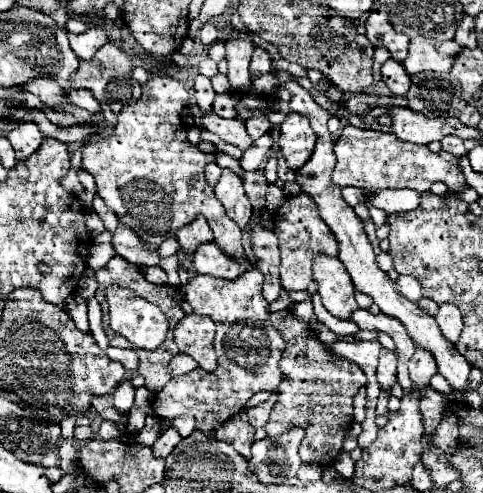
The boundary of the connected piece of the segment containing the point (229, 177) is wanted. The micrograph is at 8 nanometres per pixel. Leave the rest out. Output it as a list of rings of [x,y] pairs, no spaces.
[[[224,168],[214,192],[216,192],[216,198],[222,202],[222,206],[226,208],[228,216],[240,228],[246,228],[250,218],[252,218],[252,206],[250,206],[246,192],[244,192],[242,178],[236,176],[232,170]]]

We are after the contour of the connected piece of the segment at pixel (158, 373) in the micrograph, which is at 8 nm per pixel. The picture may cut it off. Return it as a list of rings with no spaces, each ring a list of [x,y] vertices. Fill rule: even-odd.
[[[168,334],[162,342],[160,348],[156,350],[147,351],[144,349],[136,350],[139,356],[140,374],[146,378],[146,388],[156,394],[166,385],[170,380],[170,374],[166,370],[170,358],[174,354],[178,354],[178,348],[172,340],[172,334]],[[148,355],[148,357],[147,357]]]

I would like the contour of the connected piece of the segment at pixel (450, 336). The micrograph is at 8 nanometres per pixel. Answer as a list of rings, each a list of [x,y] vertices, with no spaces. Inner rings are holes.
[[[442,304],[440,310],[438,310],[438,316],[436,316],[436,322],[438,322],[438,326],[440,326],[442,336],[444,336],[450,344],[456,344],[458,338],[460,338],[462,326],[464,326],[464,320],[462,320],[460,310],[458,310],[454,304]]]

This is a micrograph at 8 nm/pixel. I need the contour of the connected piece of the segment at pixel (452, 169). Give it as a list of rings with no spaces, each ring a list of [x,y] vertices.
[[[346,124],[340,138],[334,144],[336,168],[332,182],[338,188],[356,186],[368,190],[368,194],[378,194],[384,188],[412,188],[418,192],[428,192],[434,182],[444,182],[452,192],[466,188],[462,170],[452,162],[446,162],[440,154],[430,152],[428,146],[402,144],[394,134],[380,130],[364,130]]]

